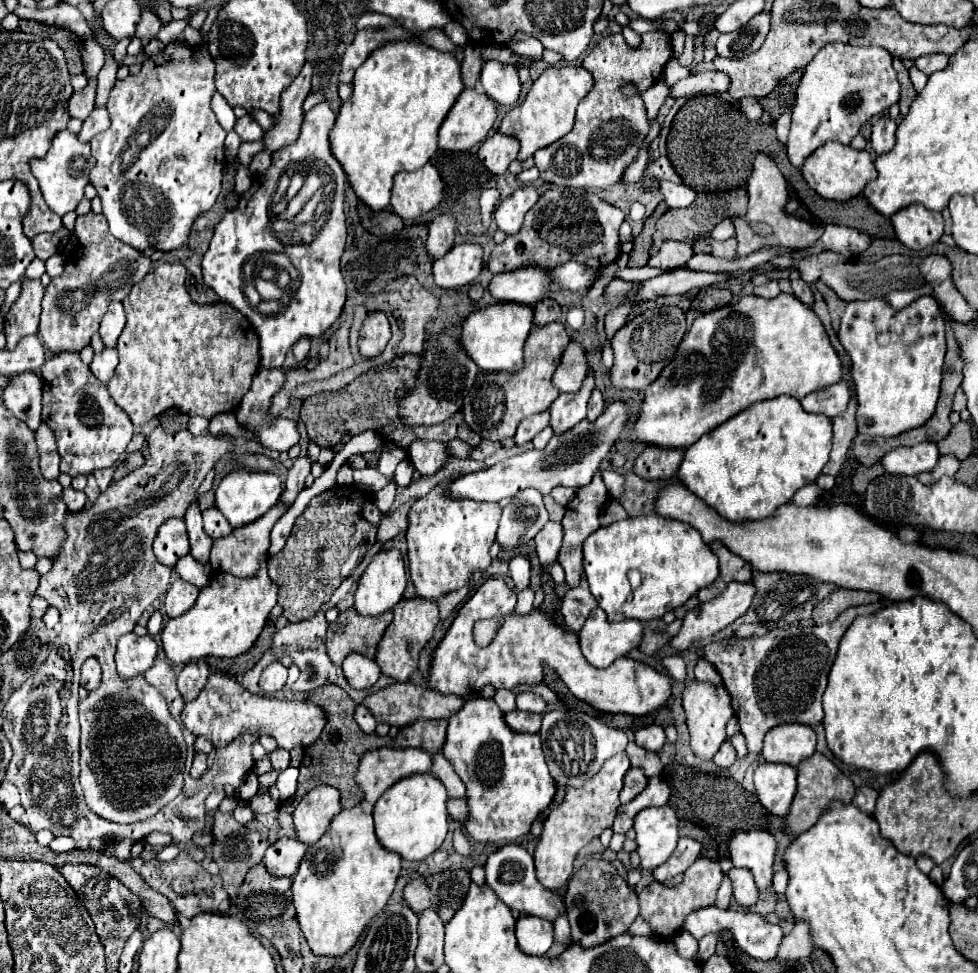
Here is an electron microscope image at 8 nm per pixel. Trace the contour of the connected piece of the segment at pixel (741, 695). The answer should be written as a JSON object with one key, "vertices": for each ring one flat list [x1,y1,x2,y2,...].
{"vertices":[[882,604,856,606,838,616,836,622,824,626,788,626,766,632,764,636,738,636,708,642,704,646,704,658,714,664,720,672,724,686,732,692,732,708,740,722,742,734,746,736,748,750,760,750,764,734,788,722,800,724,820,724,824,718,822,712,822,694,826,688,826,678,832,668,840,638,850,628,846,620,872,614]]}

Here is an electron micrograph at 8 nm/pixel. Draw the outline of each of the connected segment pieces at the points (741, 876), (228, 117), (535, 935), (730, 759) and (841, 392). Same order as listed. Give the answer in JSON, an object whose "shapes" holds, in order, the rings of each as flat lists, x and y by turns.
{"shapes":[[[732,868,728,872,728,878,732,882,732,890,734,890,734,898,740,906,750,908,756,904,758,900,758,888,754,884,754,876,752,872,748,872,748,868]],[[216,92,216,96,214,96,214,100,212,100,212,110,214,110,214,114,218,116,218,122,220,122,220,126,222,126,224,130,232,130,232,128,234,128,236,116,234,116,230,104,228,104,218,92]],[[520,916,516,920,516,940,524,954,542,956,554,942,552,922,536,916]],[[726,740,724,744,722,744,722,748,716,752,716,756,712,758,712,762,720,768,720,770,726,770,726,768,730,768,732,764,734,764,734,760,736,760,736,750,734,750,734,746]],[[838,382,832,386,826,386,818,392,808,394,802,400,802,408,808,412,816,412,816,414,824,414,828,418,838,416,840,412,844,412,844,408,848,406,850,400,850,390,846,386,846,382]]]}

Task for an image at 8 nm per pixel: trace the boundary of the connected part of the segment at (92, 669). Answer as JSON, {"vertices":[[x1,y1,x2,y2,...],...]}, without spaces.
{"vertices":[[88,658,88,660,84,662,80,684,82,684,86,690,98,688,98,684,100,684,100,664,98,664,96,658]]}

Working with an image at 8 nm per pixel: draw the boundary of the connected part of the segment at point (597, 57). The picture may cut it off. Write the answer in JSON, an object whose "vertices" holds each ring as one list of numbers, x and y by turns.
{"vertices":[[648,32,640,48,630,48,622,34,604,36,582,66,594,76,592,92,580,102,574,128,558,142,534,154,540,178,564,188,610,188,620,184,626,164,634,160,648,134,646,108,638,96,624,96,622,88,634,84,638,92,648,90,662,74,672,56,672,42,666,32]]}

